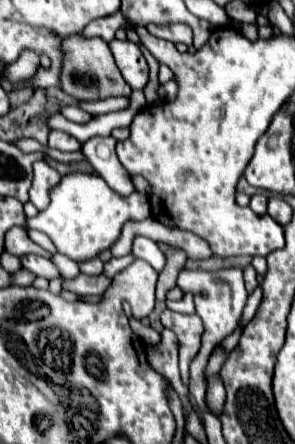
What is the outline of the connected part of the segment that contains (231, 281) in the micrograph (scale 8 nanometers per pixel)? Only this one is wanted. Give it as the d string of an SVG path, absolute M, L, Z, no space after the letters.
M220 269L220 271L182 271L178 277L178 287L186 293L194 293L194 303L196 303L196 313L204 323L204 333L202 333L202 357L195 357L190 364L189 391L195 398L198 409L202 413L208 413L206 407L206 381L204 379L204 369L209 357L214 351L214 347L228 337L236 327L242 317L242 309L248 299L248 291L244 287L242 279L242 269Z

